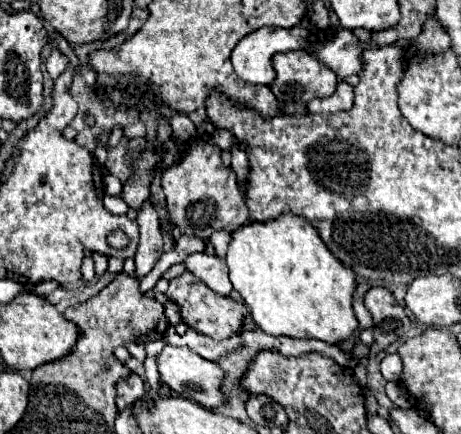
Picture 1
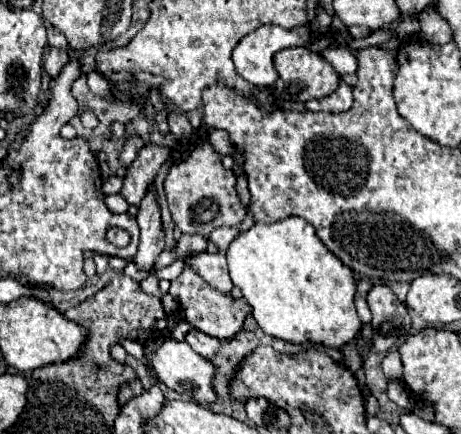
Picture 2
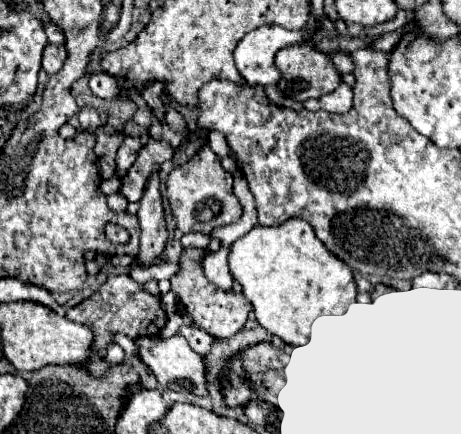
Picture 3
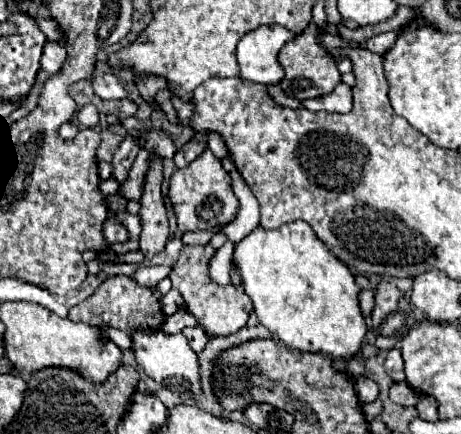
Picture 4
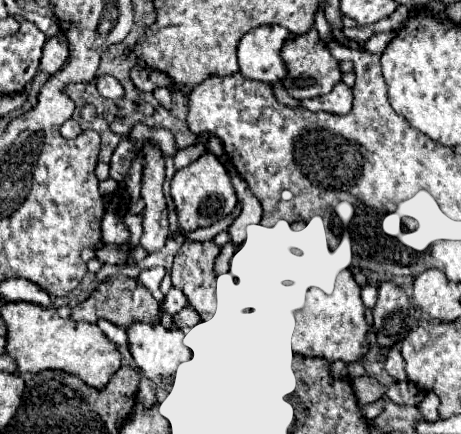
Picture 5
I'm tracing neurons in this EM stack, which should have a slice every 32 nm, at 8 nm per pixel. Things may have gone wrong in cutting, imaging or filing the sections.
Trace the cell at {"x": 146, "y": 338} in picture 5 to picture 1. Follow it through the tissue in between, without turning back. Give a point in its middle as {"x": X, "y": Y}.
{"x": 196, "y": 378}

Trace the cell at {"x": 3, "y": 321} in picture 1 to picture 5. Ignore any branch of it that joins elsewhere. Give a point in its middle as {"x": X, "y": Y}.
{"x": 38, "y": 338}

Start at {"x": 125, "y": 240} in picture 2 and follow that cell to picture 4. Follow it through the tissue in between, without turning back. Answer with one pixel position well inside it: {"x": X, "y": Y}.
{"x": 114, "y": 233}

